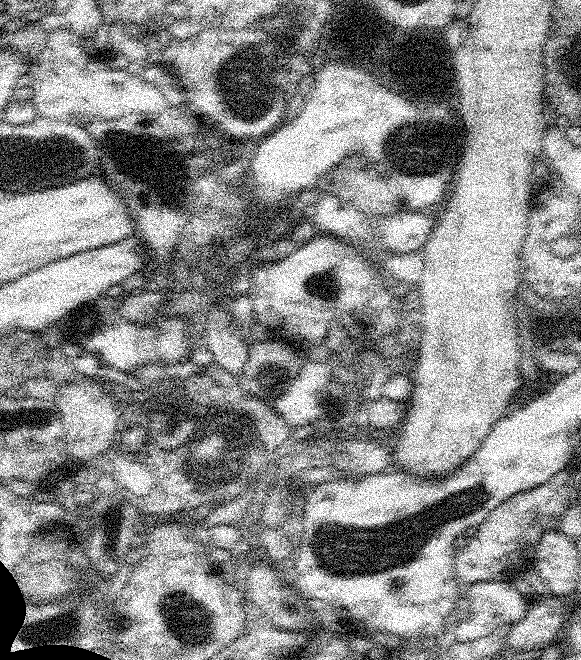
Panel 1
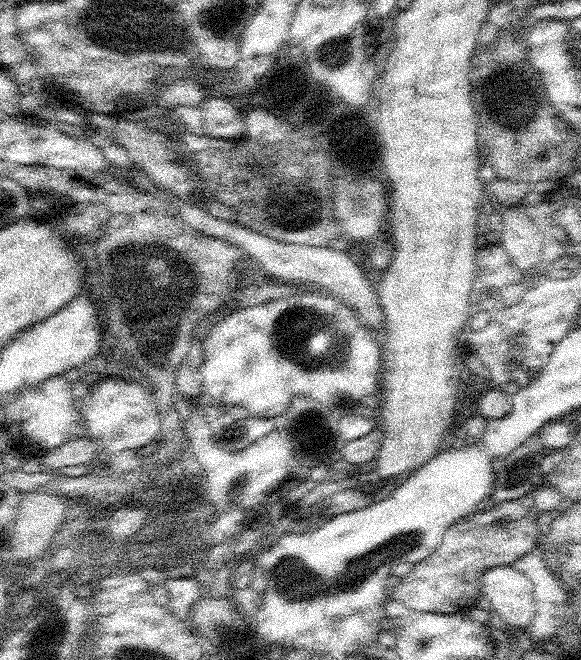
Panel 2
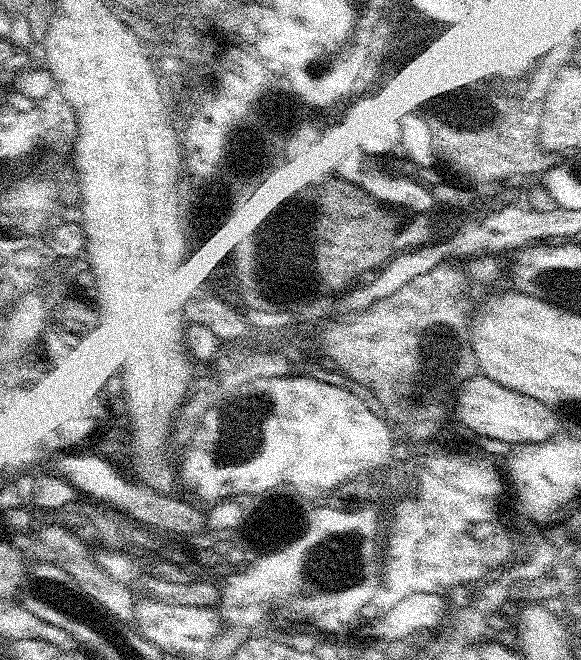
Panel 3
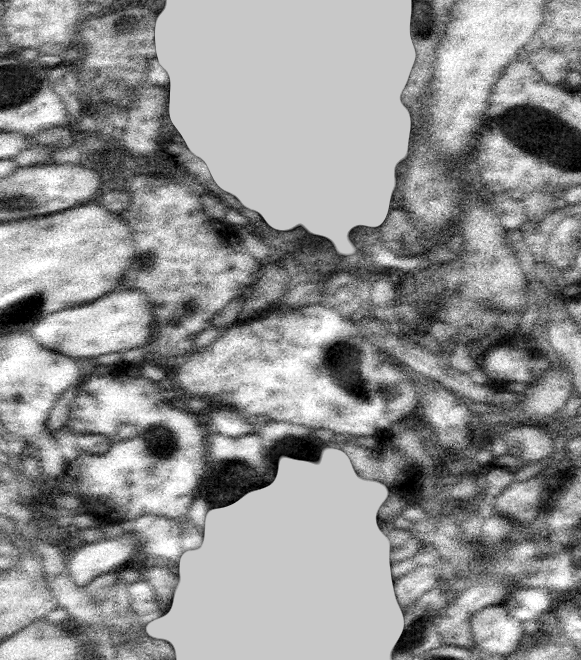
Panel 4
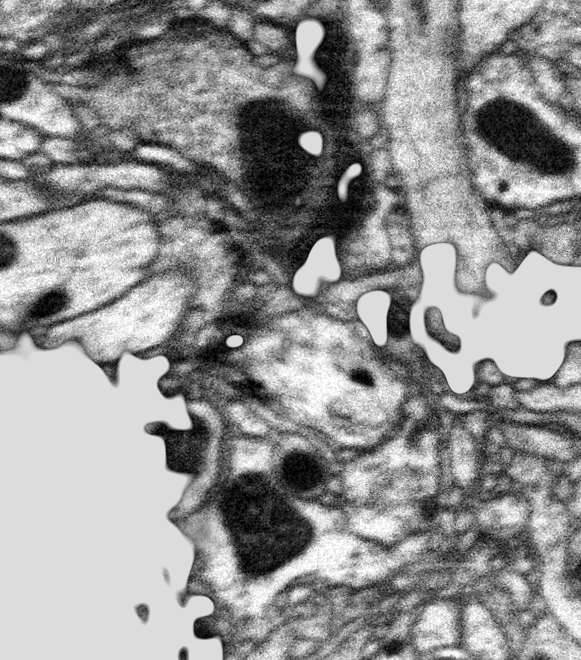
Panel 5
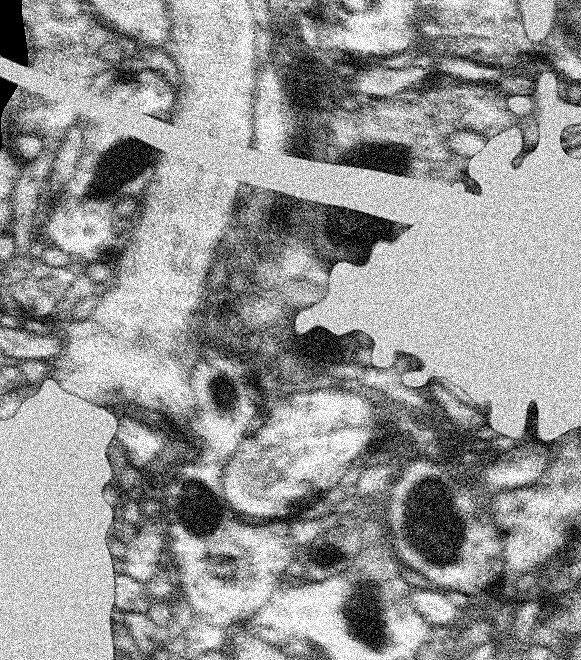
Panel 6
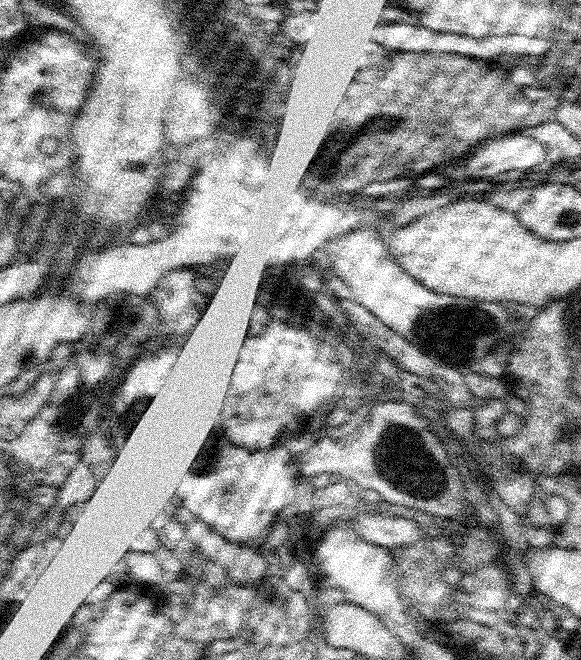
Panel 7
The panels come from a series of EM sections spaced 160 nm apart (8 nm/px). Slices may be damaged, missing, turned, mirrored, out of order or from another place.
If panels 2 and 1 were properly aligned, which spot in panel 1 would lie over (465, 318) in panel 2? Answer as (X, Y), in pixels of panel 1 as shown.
(521, 272)

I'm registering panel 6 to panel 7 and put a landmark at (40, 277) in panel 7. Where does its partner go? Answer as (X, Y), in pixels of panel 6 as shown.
(101, 341)

